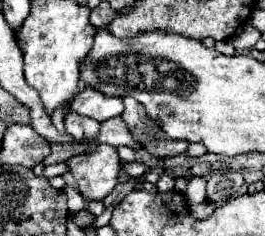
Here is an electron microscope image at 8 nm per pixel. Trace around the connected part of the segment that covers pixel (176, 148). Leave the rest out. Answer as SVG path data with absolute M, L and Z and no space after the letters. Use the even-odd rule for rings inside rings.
M123 98L125 102L125 110L121 114L123 122L127 124L129 132L133 134L133 138L155 158L167 158L167 156L175 156L187 150L189 142L187 140L171 140L157 124L157 120L151 120L143 108L143 104L139 104L133 98Z

